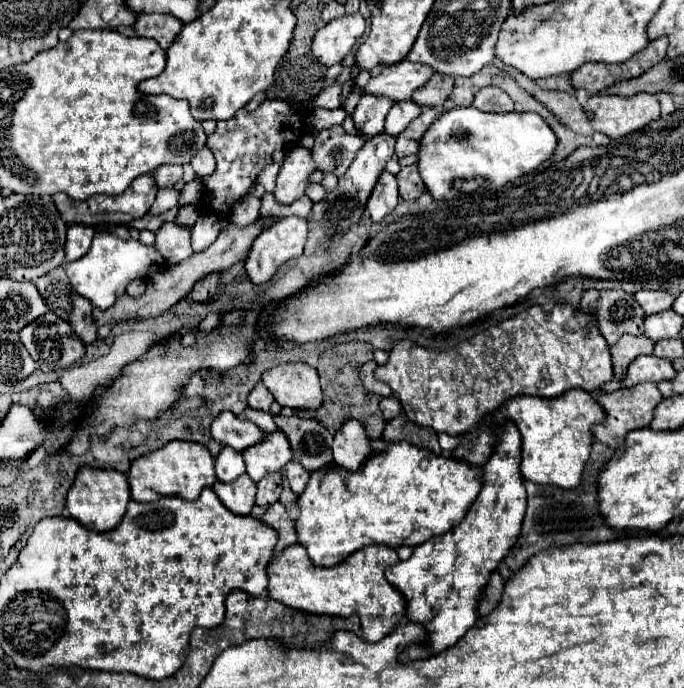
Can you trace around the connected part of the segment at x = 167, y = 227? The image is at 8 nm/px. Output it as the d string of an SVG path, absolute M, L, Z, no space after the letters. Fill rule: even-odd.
M165 222L155 236L155 246L169 264L177 264L193 254L189 230L177 226L175 222Z

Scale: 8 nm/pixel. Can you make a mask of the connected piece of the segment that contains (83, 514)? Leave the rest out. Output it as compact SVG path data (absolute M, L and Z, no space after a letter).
M83 466L77 472L75 484L67 494L67 510L85 528L95 532L107 532L121 522L129 500L131 500L131 494L129 494L129 482L125 474L117 470L95 470L95 468Z

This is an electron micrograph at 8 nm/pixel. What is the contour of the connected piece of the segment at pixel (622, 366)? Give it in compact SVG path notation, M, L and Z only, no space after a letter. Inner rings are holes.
M621 336L617 344L611 346L611 358L613 358L613 372L615 378L611 382L607 382L601 390L603 392L615 392L625 388L623 380L627 376L627 368L629 364L641 356L641 354L653 354L653 340L649 340L647 336Z

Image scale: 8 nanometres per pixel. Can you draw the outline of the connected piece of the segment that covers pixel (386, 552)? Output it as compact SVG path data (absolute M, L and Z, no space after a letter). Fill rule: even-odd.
M303 544L287 546L279 556L267 564L269 574L269 598L301 612L327 614L327 616L351 616L353 612L361 618L363 640L379 642L405 618L403 596L385 580L383 572L387 566L397 564L397 552L391 546L365 546L353 552L347 560L333 568L315 566Z

